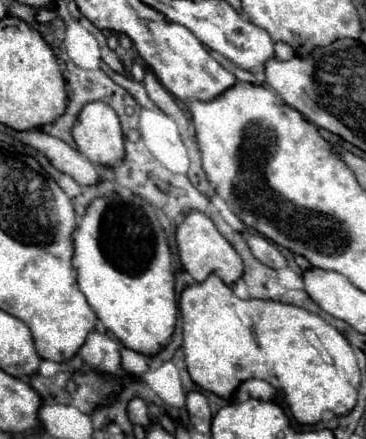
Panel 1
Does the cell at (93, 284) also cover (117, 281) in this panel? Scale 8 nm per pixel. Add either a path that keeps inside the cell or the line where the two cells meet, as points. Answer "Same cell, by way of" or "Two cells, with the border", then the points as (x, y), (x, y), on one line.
Same cell, by way of (93, 290)

